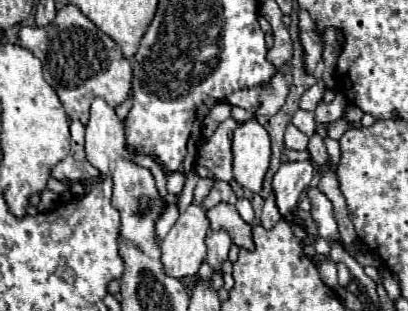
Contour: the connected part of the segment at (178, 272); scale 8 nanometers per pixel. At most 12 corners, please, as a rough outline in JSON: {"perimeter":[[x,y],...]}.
{"perimeter":[[190,205],[160,245],[166,275],[196,275],[206,209]]}

